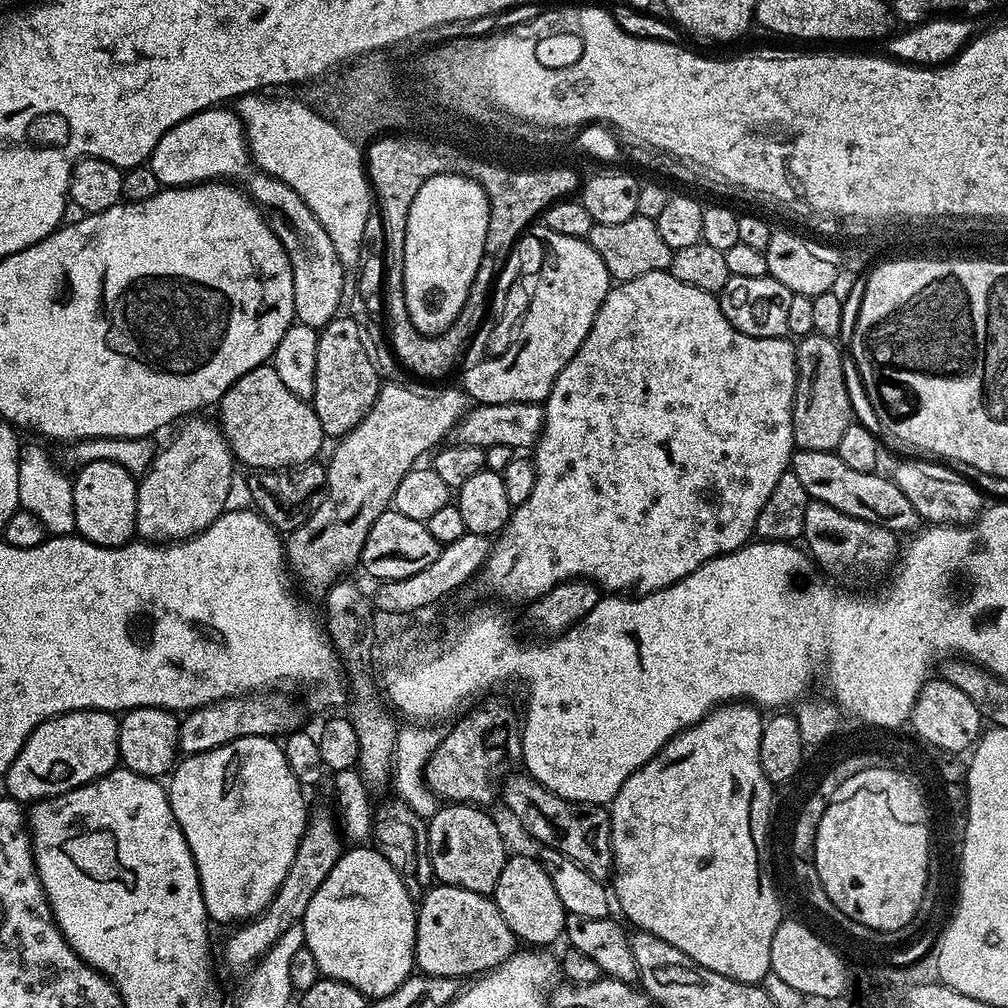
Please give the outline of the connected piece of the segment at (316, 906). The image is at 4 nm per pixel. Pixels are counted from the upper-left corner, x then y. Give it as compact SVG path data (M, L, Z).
M352 846L338 858L334 870L314 890L310 906L302 921L304 942L318 961L321 977L354 986L369 998L379 998L394 994L413 975L416 962L416 909L413 893L402 882L402 878L386 862L386 858L375 847Z

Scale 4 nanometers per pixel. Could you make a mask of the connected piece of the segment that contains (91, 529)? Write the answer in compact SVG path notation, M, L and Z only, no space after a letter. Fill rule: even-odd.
M90 462L77 472L72 482L76 532L103 548L123 548L136 536L137 477L118 462Z

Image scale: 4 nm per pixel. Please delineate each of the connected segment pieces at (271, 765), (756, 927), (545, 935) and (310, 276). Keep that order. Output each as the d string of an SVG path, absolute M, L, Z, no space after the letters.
M270 736L238 738L226 746L218 746L214 750L206 750L197 756L184 756L173 767L170 779L172 781L167 781L166 784L168 801L174 810L174 818L190 846L190 854L196 863L205 913L213 921L215 921L214 919L221 920L224 924L229 923L228 925L231 925L233 922L247 922L259 916L267 904L272 901L276 891L282 886L282 878L286 878L286 870L290 870L290 862L294 862L294 854L298 850L304 827L308 825L308 817L310 815L310 808L304 805L305 789L298 782L298 778L294 778L294 770L290 770L290 762L286 762L286 754L283 747Z
M729 702L713 708L697 724L670 738L670 742L666 742L666 746L662 746L662 750L658 750L658 754L654 754L650 762L646 762L646 766L634 770L634 774L630 774L626 782L622 782L622 790L618 790L608 808L612 827L612 867L614 881L616 880L614 900L615 903L616 900L620 903L620 908L624 911L623 919L629 925L632 923L633 929L654 934L662 938L662 942L670 942L670 946L682 950L682 954L700 968L714 970L714 974L722 974L743 984L760 984L763 977L772 971L770 942L774 942L774 930L778 930L782 919L780 900L776 897L776 888L768 877L767 866L764 865L764 839L768 836L768 815L772 812L774 792L774 785L768 781L766 774L762 774L758 758L764 722L761 709L748 702Z
M509 855L508 861L502 866L502 874L498 877L498 886L494 899L502 918L506 918L506 926L516 935L517 941L528 946L552 946L556 939L564 936L566 913L550 876L535 855Z
M228 106L207 108L174 126L154 146L150 166L161 186L184 188L188 184L209 182L235 182L251 196L264 220L274 230L290 258L294 274L294 310L299 323L321 330L338 316L340 299L344 296L346 266L330 242L330 234L322 230L318 218L278 178L261 172L252 162L248 142L244 139L244 126L240 117Z

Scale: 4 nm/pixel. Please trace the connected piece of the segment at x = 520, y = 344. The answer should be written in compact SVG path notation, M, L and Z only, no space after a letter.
M545 231L544 261L540 277L532 288L528 309L520 320L510 343L499 354L489 355L464 372L463 391L476 404L534 402L548 399L550 390L562 370L582 346L590 326L602 306L610 287L606 265L584 238Z

